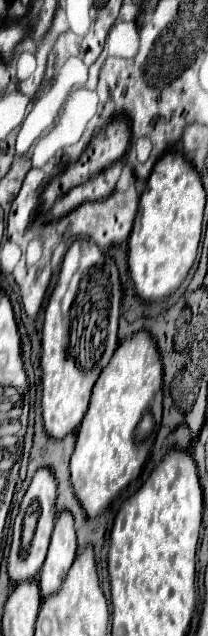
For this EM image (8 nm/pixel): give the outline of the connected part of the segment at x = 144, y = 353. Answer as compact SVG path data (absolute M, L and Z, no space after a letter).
M137 332L119 344L111 362L97 378L89 410L77 430L77 444L71 456L71 484L89 518L97 518L107 510L113 498L139 476L151 450L147 440L155 442L161 422L161 394L163 366L157 346L147 332Z

